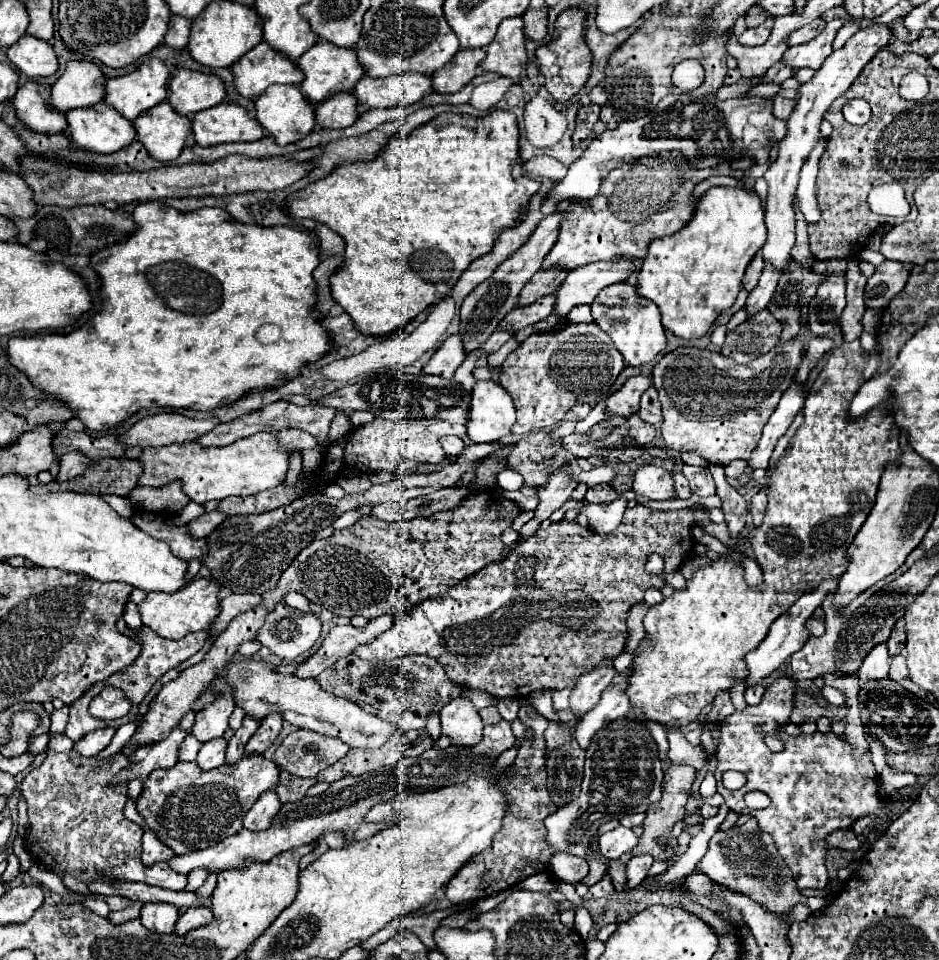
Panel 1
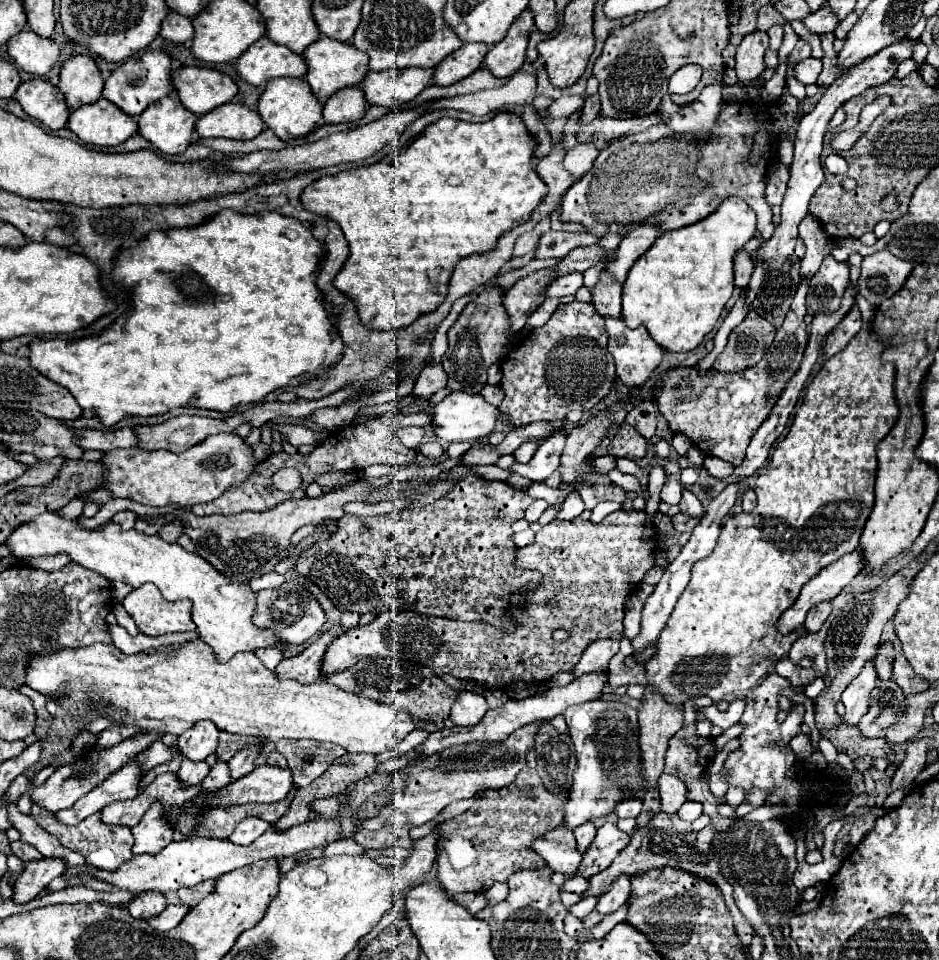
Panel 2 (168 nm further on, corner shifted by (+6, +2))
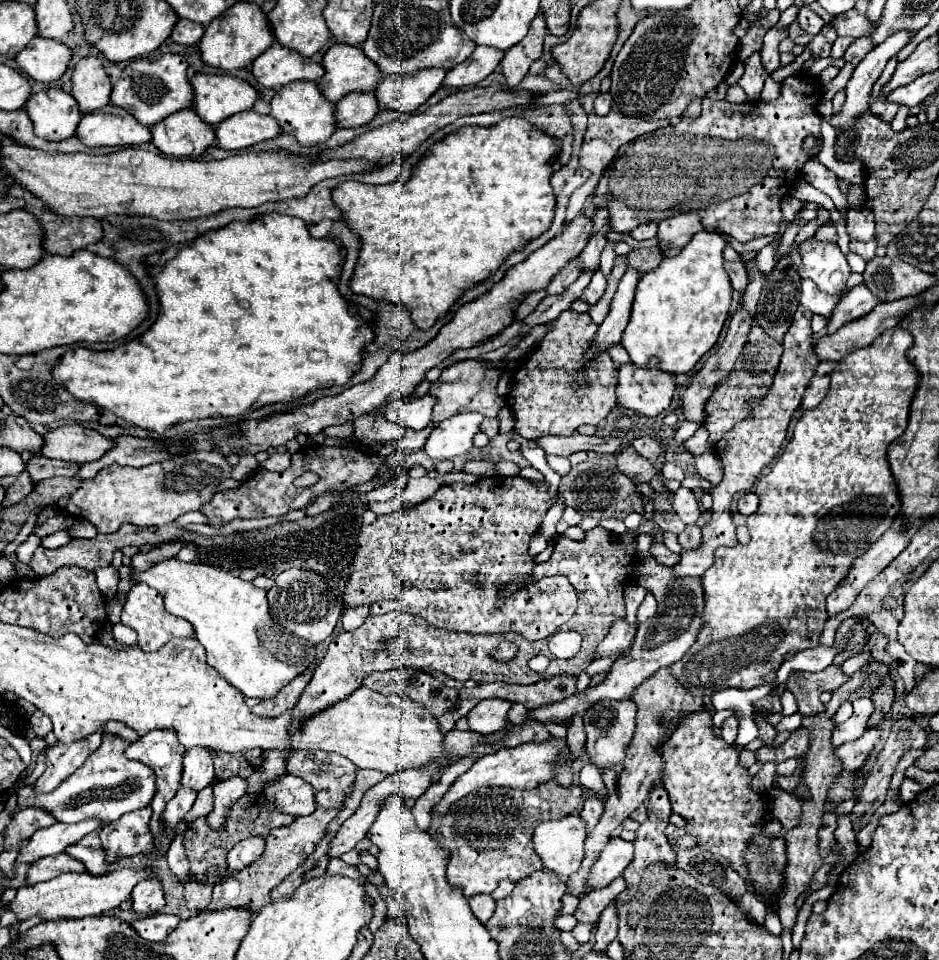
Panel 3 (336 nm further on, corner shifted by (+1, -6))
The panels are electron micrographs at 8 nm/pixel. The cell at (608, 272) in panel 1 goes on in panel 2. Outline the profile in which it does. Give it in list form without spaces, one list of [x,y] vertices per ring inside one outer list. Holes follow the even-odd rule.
[[[638,226],[630,230],[616,248],[616,256],[606,264],[606,272],[612,272],[616,280],[624,282],[632,264],[654,244],[658,236],[660,232],[656,232],[654,226]]]

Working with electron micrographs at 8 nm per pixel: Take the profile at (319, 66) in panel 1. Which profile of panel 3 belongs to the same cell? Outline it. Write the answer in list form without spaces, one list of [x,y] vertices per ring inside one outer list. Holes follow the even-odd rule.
[[[333,44],[323,56],[325,76],[317,82],[329,102],[339,102],[349,92],[375,90],[381,70],[363,54],[361,48],[349,44]]]

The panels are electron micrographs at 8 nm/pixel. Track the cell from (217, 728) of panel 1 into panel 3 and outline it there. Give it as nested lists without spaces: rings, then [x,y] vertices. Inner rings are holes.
[[[191,748],[185,752],[183,758],[183,778],[181,784],[199,792],[215,782],[213,762],[209,748]]]

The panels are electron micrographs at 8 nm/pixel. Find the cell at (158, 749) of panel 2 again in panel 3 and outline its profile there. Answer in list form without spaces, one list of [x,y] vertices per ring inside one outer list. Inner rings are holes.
[[[103,732],[101,746],[59,788],[55,788],[49,794],[35,792],[33,786],[19,788],[17,790],[19,810],[45,808],[45,812],[49,812],[57,822],[75,824],[75,822],[89,820],[89,818],[113,822],[127,812],[147,808],[153,800],[153,792],[157,792],[155,772],[147,764],[129,760],[127,756],[123,756],[127,746],[129,746],[127,740],[123,740],[111,732]]]

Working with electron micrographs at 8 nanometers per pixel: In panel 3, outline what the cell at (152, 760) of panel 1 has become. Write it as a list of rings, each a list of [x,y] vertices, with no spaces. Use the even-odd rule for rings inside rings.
[[[85,820],[79,824],[53,824],[41,832],[35,832],[29,838],[29,844],[19,848],[17,862],[33,864],[33,860],[59,854],[69,846],[69,842],[79,842],[85,834],[101,828],[103,824],[105,822],[101,820]]]

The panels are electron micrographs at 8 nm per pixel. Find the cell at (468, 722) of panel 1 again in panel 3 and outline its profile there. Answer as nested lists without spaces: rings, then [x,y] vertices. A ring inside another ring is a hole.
[[[481,700],[471,712],[469,712],[469,726],[473,732],[479,734],[495,734],[509,726],[507,712],[511,710],[509,700]]]

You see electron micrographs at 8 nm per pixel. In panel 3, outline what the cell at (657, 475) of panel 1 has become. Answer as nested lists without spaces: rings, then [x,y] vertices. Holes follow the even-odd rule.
[[[679,488],[675,494],[673,494],[673,510],[677,512],[677,516],[683,520],[683,524],[697,524],[697,518],[699,518],[699,504],[697,504],[697,498],[693,496],[691,490],[687,488]]]

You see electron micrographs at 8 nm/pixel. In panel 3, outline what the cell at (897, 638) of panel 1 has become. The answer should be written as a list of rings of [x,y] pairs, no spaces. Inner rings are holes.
[[[885,678],[883,684],[881,684],[881,686],[873,692],[873,696],[871,696],[875,710],[873,710],[871,718],[869,718],[869,724],[867,724],[869,728],[871,728],[871,726],[877,726],[877,724],[889,714],[891,704],[893,704],[893,698],[895,698],[895,692],[893,692],[893,680],[891,680],[891,678]]]

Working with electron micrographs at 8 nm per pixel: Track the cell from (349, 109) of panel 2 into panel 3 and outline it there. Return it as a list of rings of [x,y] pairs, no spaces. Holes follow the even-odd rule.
[[[351,92],[337,102],[337,126],[357,128],[369,124],[379,112],[379,102],[373,92]]]

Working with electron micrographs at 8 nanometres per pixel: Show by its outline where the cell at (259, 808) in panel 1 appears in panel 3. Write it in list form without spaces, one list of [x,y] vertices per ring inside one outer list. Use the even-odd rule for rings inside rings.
[[[251,836],[251,838],[243,840],[241,844],[237,844],[227,854],[227,864],[233,872],[239,872],[239,870],[247,868],[249,864],[253,864],[255,860],[259,860],[263,850],[265,850],[265,840],[261,836]]]

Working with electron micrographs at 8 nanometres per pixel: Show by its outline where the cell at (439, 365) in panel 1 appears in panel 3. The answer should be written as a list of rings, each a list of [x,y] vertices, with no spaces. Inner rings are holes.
[[[429,394],[413,400],[411,404],[395,402],[395,404],[389,404],[389,408],[385,412],[385,418],[389,422],[399,424],[403,430],[407,430],[407,428],[409,430],[423,430],[431,420],[433,404],[435,404],[435,400]]]

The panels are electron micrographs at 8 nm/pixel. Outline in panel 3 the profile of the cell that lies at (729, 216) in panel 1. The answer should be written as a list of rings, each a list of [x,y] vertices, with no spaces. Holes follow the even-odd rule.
[[[703,230],[677,256],[665,258],[661,266],[643,274],[637,284],[631,320],[621,340],[637,368],[647,368],[649,360],[657,358],[661,372],[687,374],[713,348],[727,320],[733,292],[723,268],[725,246],[723,234]]]

